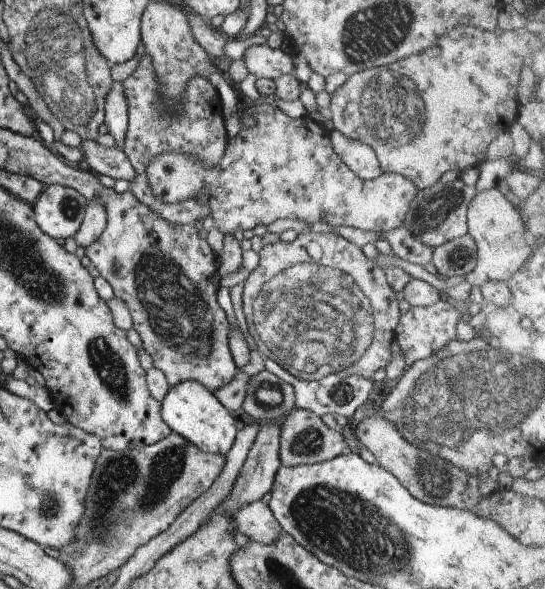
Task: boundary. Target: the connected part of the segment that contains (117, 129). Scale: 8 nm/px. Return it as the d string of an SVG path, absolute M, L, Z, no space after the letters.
M112 82L105 101L102 124L107 127L107 134L115 141L115 148L120 148L124 142L128 122L126 101L120 82Z

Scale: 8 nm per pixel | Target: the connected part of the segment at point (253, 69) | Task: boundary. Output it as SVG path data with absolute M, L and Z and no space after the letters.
M266 45L249 46L241 58L248 73L255 75L257 79L270 80L293 74L293 64L290 59L281 50L271 49Z

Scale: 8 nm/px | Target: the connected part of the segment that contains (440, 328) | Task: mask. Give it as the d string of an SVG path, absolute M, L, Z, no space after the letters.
M444 297L427 307L410 307L405 314L401 314L394 327L394 339L406 367L418 359L428 358L452 342L456 338L455 325L460 321L460 316L460 312L448 304Z

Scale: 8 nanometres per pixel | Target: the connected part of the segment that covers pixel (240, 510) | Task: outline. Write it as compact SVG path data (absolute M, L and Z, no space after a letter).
M260 501L240 505L230 518L237 532L260 544L274 542L283 532L268 506Z

